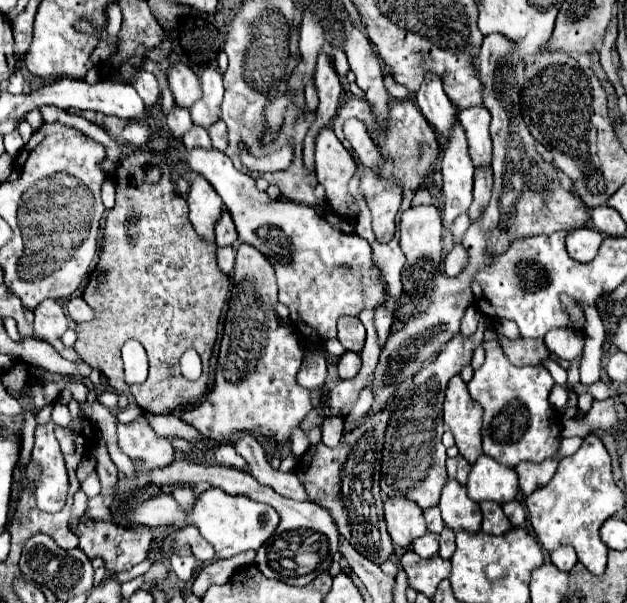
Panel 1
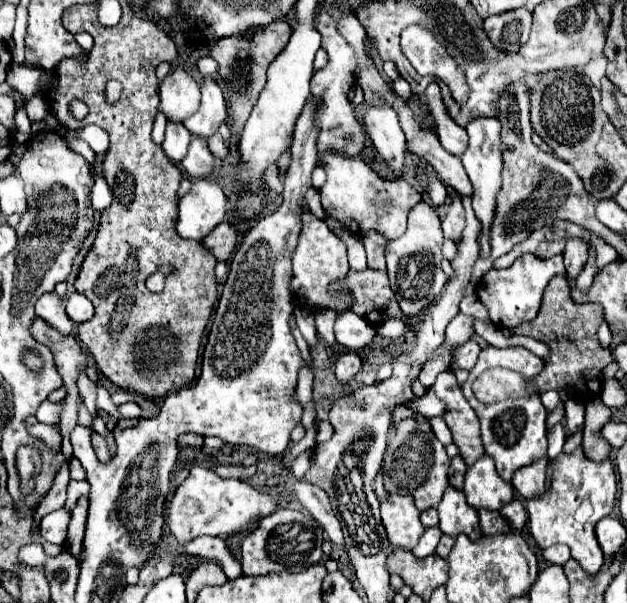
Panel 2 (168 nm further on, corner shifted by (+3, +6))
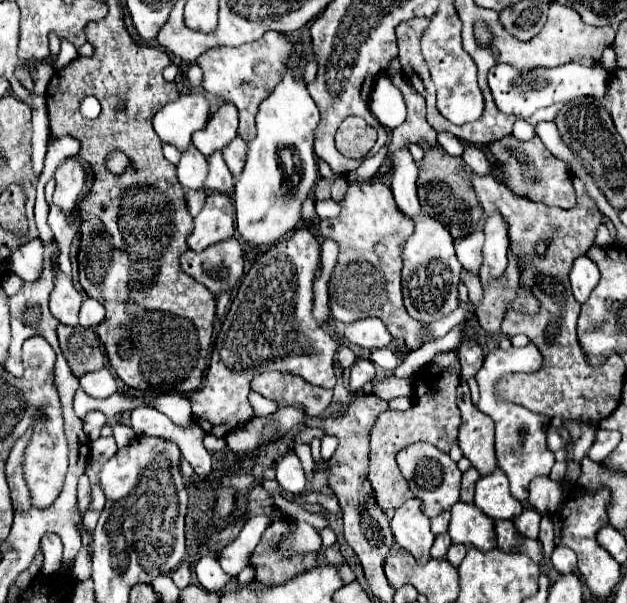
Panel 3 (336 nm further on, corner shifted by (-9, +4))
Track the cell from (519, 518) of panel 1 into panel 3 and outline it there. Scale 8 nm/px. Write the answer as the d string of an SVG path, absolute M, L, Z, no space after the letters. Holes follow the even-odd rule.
M526 508L516 520L514 526L520 534L524 534L526 538L538 538L538 528L540 528L540 512Z

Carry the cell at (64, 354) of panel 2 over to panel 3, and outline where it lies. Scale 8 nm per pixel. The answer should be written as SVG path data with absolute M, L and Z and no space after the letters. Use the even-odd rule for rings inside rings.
M60 324L58 340L60 340L62 354L68 360L74 376L84 376L104 366L102 342L92 328L82 328L82 326L72 328Z

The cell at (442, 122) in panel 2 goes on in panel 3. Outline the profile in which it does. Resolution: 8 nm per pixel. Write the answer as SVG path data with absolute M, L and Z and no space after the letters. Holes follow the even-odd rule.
M466 146L464 154L462 154L462 160L464 160L464 164L470 166L470 170L476 172L476 174L488 174L490 168L492 168L492 164L488 162L486 154L484 154L478 146Z

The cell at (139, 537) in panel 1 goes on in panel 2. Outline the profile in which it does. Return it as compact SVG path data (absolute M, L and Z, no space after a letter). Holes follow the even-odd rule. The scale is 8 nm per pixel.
M62 508L62 510L50 512L40 522L40 536L50 544L64 544L66 532L68 532L68 522L70 522L68 510Z

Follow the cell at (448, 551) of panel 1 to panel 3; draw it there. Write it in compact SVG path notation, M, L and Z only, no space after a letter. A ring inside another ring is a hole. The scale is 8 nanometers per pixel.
M452 544L448 548L448 554L446 554L446 558L448 558L448 562L452 566L460 566L460 562L464 560L464 556L466 556L466 546L464 544Z

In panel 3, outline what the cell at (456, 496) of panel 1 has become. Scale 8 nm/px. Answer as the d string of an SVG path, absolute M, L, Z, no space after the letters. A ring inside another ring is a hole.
M456 502L450 514L452 520L450 520L448 534L454 544L474 546L484 552L496 548L494 520L488 518L476 504Z

